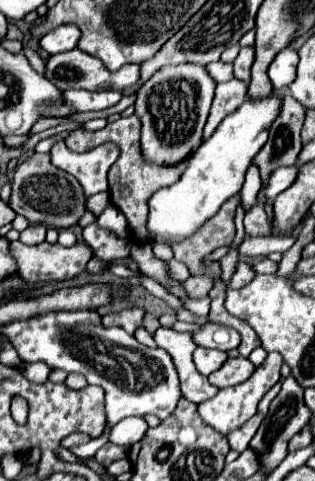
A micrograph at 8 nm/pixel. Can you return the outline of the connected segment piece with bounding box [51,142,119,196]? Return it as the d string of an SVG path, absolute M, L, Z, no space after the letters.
M57 142L51 148L51 162L57 168L73 174L81 182L85 194L89 196L109 188L107 172L111 164L117 160L117 156L119 156L119 148L115 144L101 144L83 154L75 154L67 150L65 142Z

